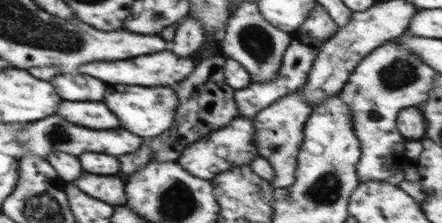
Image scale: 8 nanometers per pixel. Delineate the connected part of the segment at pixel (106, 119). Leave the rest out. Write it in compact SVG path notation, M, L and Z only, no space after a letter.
M64 100L58 108L58 114L64 120L84 128L96 128L96 130L120 128L120 120L102 102L66 102Z

